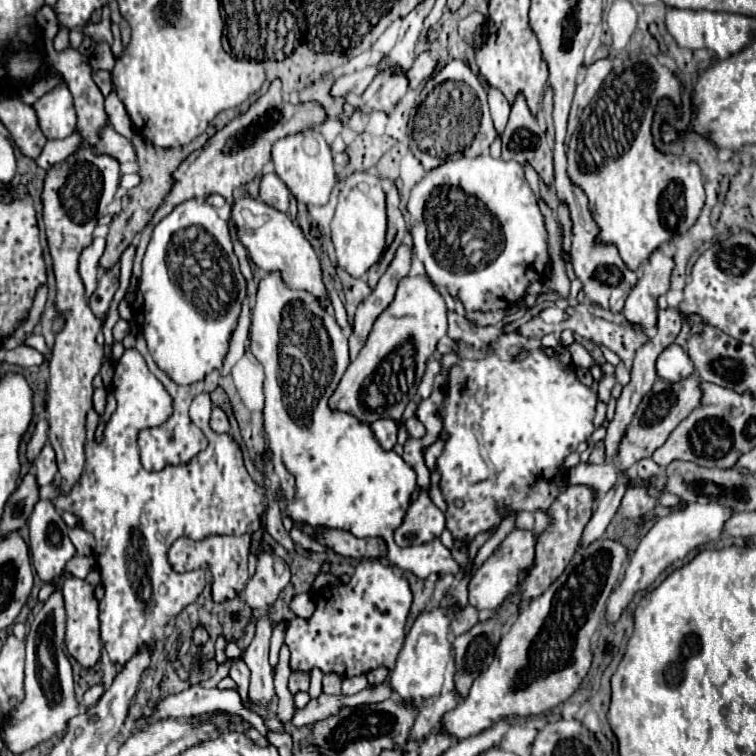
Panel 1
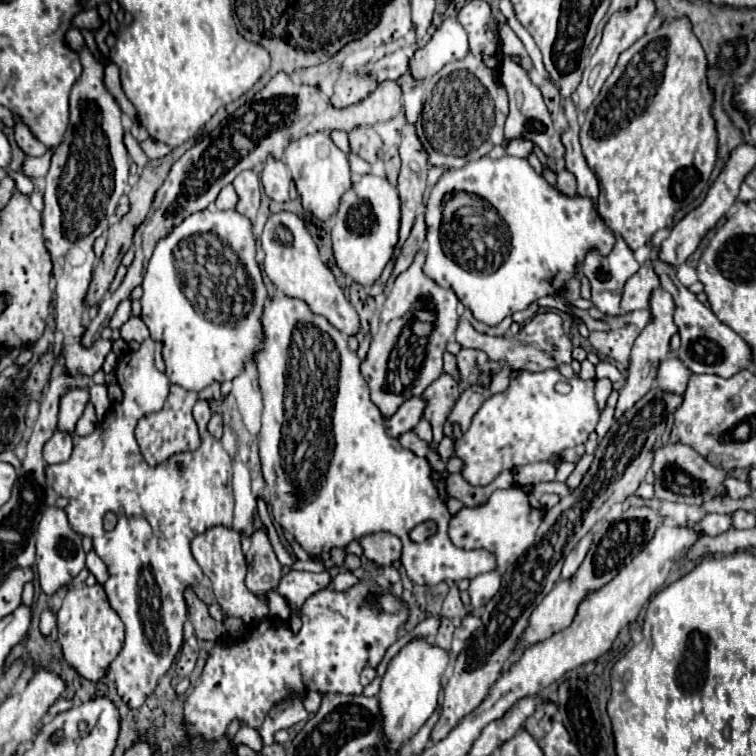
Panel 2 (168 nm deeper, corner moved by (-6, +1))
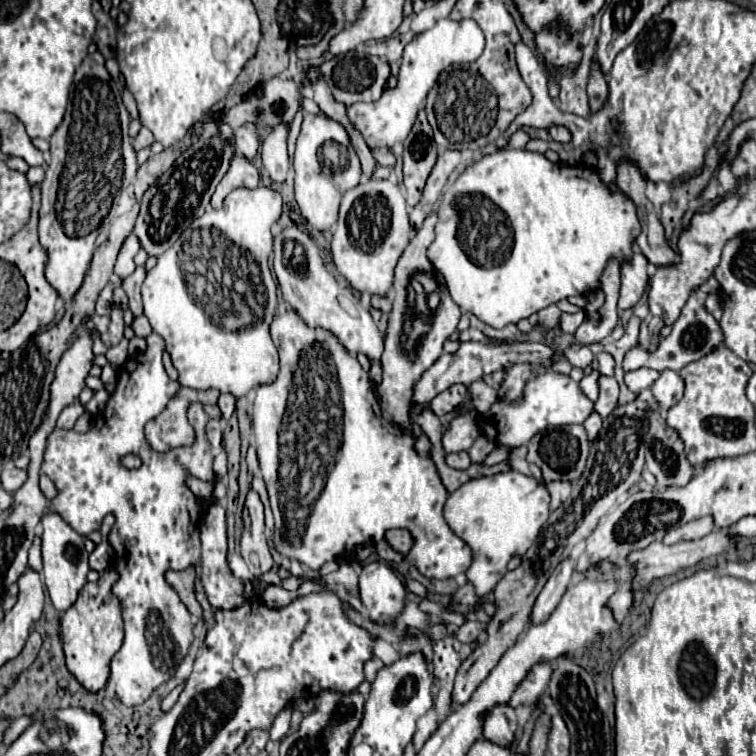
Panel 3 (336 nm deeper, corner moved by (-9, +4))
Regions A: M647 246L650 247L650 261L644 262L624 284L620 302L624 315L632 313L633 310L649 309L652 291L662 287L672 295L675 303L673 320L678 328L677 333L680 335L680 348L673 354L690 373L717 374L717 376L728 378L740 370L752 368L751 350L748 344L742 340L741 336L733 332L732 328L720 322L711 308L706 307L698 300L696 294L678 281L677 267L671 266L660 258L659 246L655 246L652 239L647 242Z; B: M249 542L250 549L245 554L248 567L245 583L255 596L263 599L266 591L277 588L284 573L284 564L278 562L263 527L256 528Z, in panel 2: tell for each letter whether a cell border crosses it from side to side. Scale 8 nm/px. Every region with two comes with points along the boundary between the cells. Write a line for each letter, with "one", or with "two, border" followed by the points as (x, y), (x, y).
A: two, border (651, 260), (651, 266), (658, 278), (660, 287)
B: one

